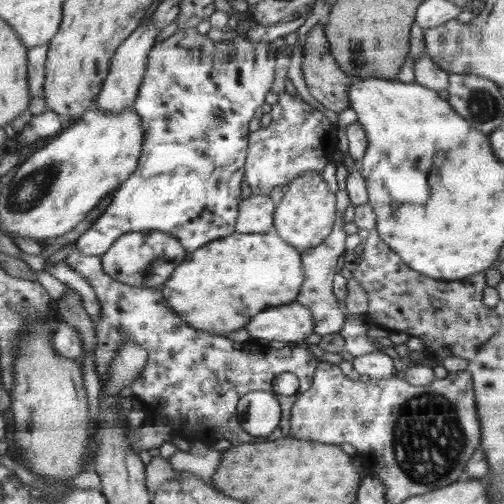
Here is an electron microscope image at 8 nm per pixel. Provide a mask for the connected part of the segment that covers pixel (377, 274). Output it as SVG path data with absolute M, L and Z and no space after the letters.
M375 231L370 232L363 244L361 260L353 271L353 277L367 292L369 299L364 318L370 325L420 338L424 342L424 353L436 362L441 362L446 356L460 356L470 360L501 332L501 316L495 312L495 307L485 306L484 292L488 288L488 279L484 272L457 281L430 278L402 262L401 256L390 250L390 246L386 246L385 241Z

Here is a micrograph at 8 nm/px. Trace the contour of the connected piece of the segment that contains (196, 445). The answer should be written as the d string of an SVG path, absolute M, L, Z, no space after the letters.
M196 441L191 443L191 450L182 452L178 450L169 457L168 461L172 468L178 472L188 472L200 478L202 482L210 482L218 462L220 462L220 452L208 446L206 443Z

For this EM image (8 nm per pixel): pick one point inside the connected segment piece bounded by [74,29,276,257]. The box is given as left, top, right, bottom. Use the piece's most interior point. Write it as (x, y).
(196, 100)

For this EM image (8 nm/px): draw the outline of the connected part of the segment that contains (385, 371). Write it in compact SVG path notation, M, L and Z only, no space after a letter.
M384 350L354 357L352 365L359 375L366 375L372 380L394 377L399 367L392 352Z

